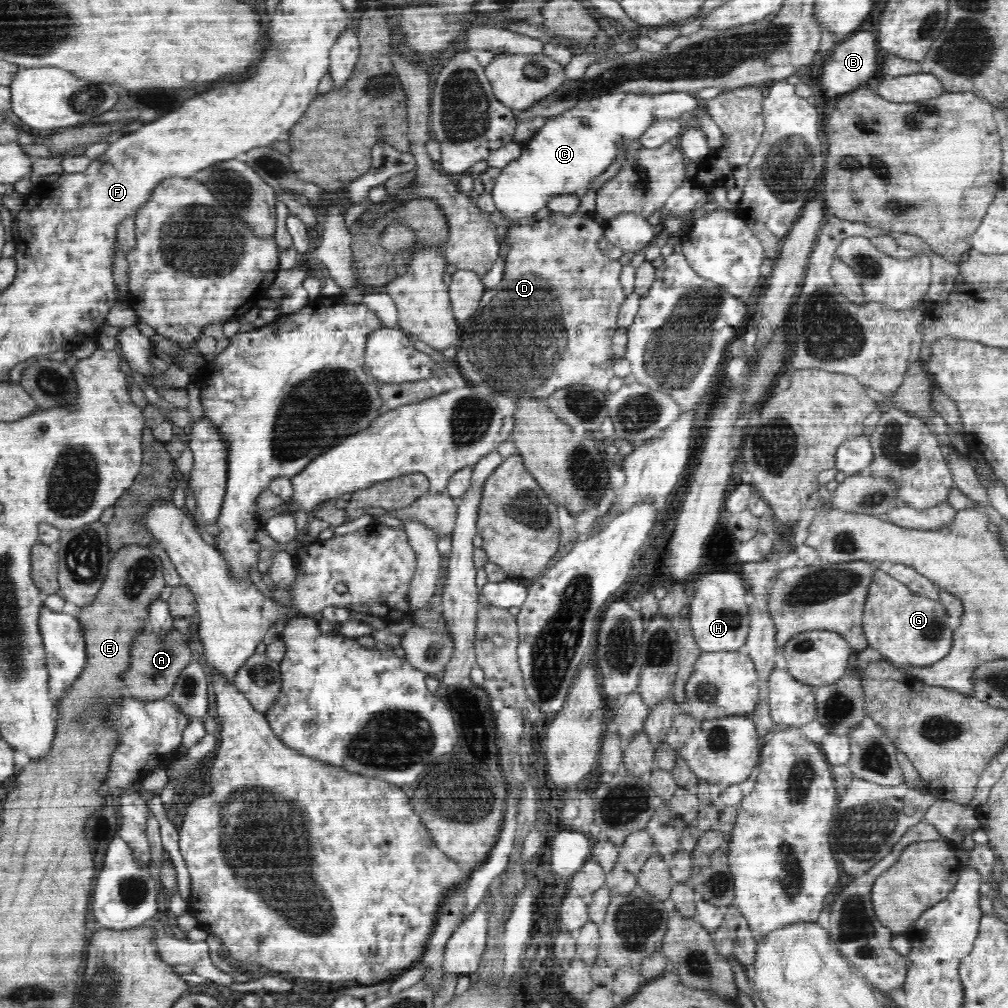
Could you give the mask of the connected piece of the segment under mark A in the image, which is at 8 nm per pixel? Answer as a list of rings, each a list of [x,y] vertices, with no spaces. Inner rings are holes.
[[[174,630],[167,635],[140,633],[135,640],[136,644],[132,644],[132,666],[123,674],[128,694],[142,702],[168,697],[180,672],[193,660],[188,638]]]

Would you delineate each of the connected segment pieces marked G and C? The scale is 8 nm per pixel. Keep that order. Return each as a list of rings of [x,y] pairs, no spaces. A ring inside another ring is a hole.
[[[878,567],[873,571],[864,602],[862,626],[868,646],[880,651],[892,664],[901,668],[907,665],[928,666],[946,657],[953,643],[948,617],[939,600],[914,594],[903,582]]]
[[[611,92],[598,95],[587,101],[577,102],[572,110],[547,119],[542,128],[538,129],[531,139],[522,142],[523,152],[516,160],[509,162],[493,184],[491,195],[496,209],[509,221],[531,217],[541,208],[546,208],[548,200],[558,194],[578,195],[587,193],[590,184],[596,176],[606,172],[606,168],[616,160],[632,142],[639,140],[648,130],[652,122],[658,118],[681,119],[683,112],[696,112],[701,109],[703,102],[694,94],[686,92],[670,92],[644,96],[644,92]]]

